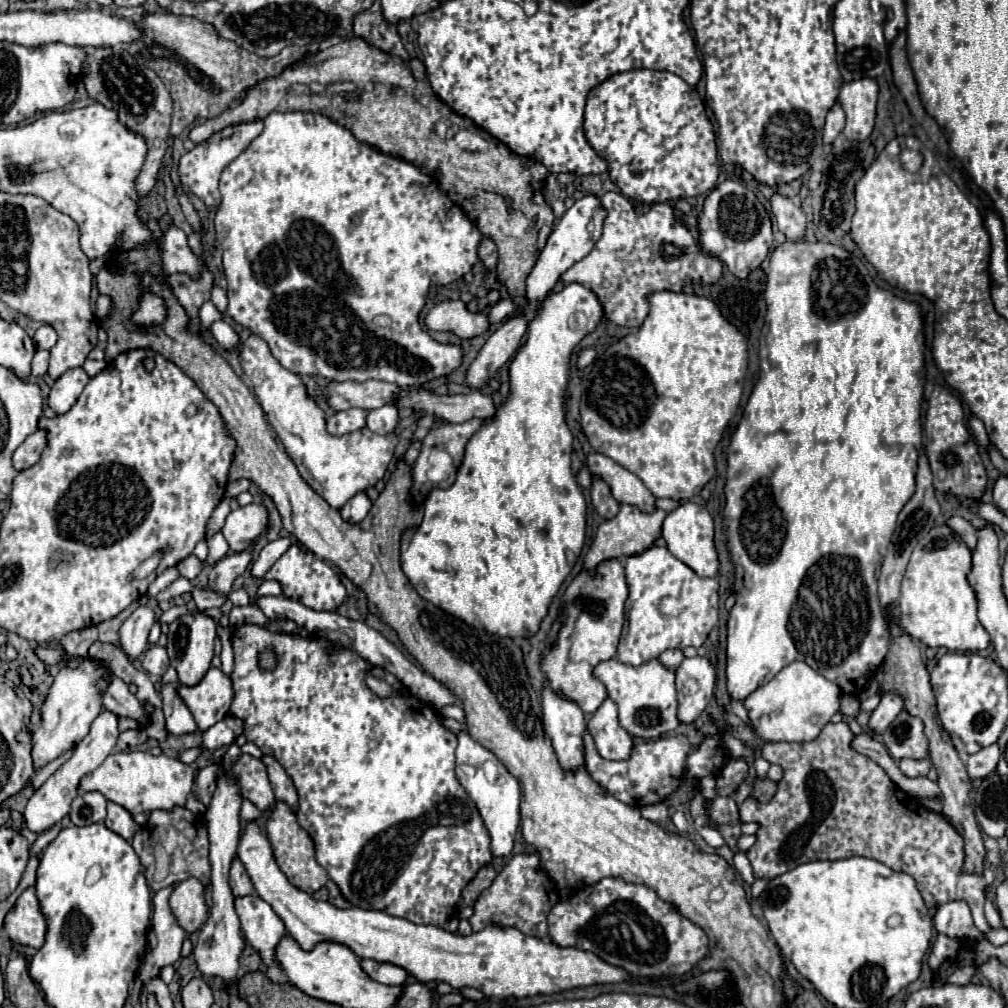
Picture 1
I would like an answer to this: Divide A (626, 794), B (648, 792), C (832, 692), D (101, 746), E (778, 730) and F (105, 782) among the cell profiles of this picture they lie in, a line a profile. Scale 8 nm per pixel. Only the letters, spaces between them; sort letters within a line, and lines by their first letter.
A B
C E
D
F

